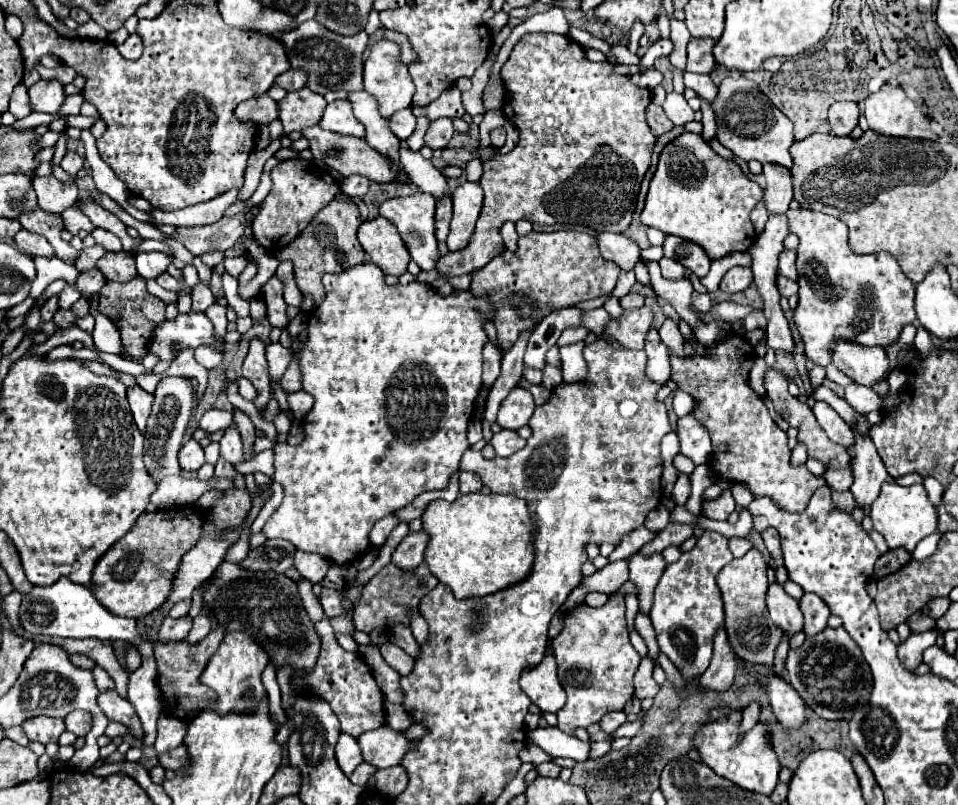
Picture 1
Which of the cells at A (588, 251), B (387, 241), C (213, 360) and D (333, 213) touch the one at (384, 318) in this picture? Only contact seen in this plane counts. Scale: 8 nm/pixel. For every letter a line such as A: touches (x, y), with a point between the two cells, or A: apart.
A: touches (482, 299)
B: touches (377, 265)
C: apart
D: touches (323, 285)

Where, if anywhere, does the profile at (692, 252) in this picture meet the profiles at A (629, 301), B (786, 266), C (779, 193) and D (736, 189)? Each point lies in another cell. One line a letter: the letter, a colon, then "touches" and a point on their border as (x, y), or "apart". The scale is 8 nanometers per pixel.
A: apart
B: apart
C: apart
D: touches (691, 241)

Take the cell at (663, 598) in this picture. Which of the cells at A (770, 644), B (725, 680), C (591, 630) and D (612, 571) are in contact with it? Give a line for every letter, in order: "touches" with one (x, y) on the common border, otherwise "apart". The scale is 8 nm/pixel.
A: touches (720, 590)
B: touches (712, 649)
C: apart
D: apart

